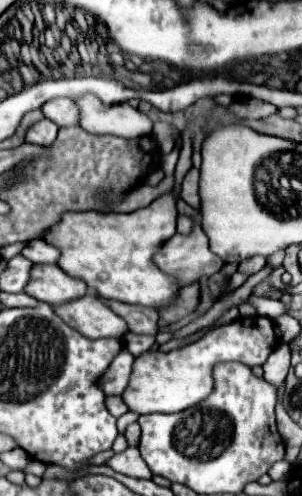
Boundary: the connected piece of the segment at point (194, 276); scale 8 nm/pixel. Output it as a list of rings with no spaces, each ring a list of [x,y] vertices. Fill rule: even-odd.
[[[200,214],[194,218],[196,222],[190,234],[174,234],[154,256],[156,266],[178,276],[184,286],[200,280],[202,276],[212,276],[224,266],[224,260],[208,246],[208,236],[202,230]]]

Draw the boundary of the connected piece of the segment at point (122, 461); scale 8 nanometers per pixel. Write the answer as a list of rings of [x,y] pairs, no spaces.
[[[130,446],[128,450],[116,454],[114,458],[108,460],[108,466],[112,466],[116,472],[134,476],[134,478],[152,478],[152,472],[148,470],[146,462],[142,460],[140,452],[136,446]]]

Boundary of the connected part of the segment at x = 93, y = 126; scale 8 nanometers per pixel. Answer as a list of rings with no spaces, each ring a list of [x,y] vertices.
[[[82,96],[76,100],[80,106],[80,126],[92,134],[112,134],[120,138],[140,138],[152,134],[152,120],[132,108],[130,104],[102,104],[96,96]]]

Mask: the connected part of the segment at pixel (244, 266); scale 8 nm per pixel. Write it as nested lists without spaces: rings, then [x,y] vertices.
[[[252,256],[252,258],[248,258],[246,262],[240,262],[238,270],[240,270],[240,272],[246,272],[246,274],[254,274],[254,272],[258,272],[264,264],[266,264],[264,256]]]

